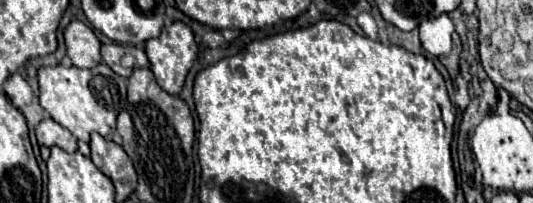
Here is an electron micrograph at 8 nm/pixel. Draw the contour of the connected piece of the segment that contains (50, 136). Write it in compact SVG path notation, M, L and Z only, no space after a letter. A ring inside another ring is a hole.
M44 118L38 126L36 126L36 138L40 146L58 146L70 154L76 152L76 138L62 128L58 122L54 122L52 118Z

